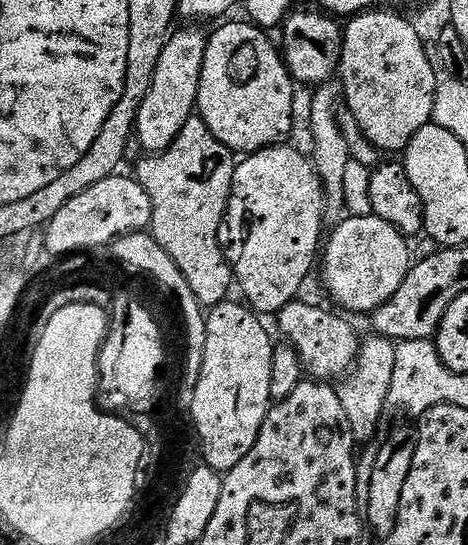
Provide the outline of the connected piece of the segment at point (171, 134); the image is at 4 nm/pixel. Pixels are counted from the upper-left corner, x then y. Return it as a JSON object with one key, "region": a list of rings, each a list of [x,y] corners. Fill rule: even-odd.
{"region":[[[186,25],[183,31],[175,30],[169,36],[160,53],[160,61],[156,61],[156,73],[154,80],[150,82],[148,93],[138,110],[136,120],[136,139],[146,153],[161,153],[171,147],[184,125],[190,120],[190,116],[195,114],[198,106],[198,90],[200,89],[200,73],[204,65],[204,53],[206,52],[207,32],[202,32],[198,25]]]}

